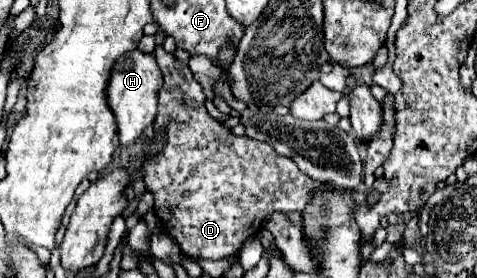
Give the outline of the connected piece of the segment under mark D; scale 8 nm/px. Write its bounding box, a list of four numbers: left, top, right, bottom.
[144,44,320,260]

